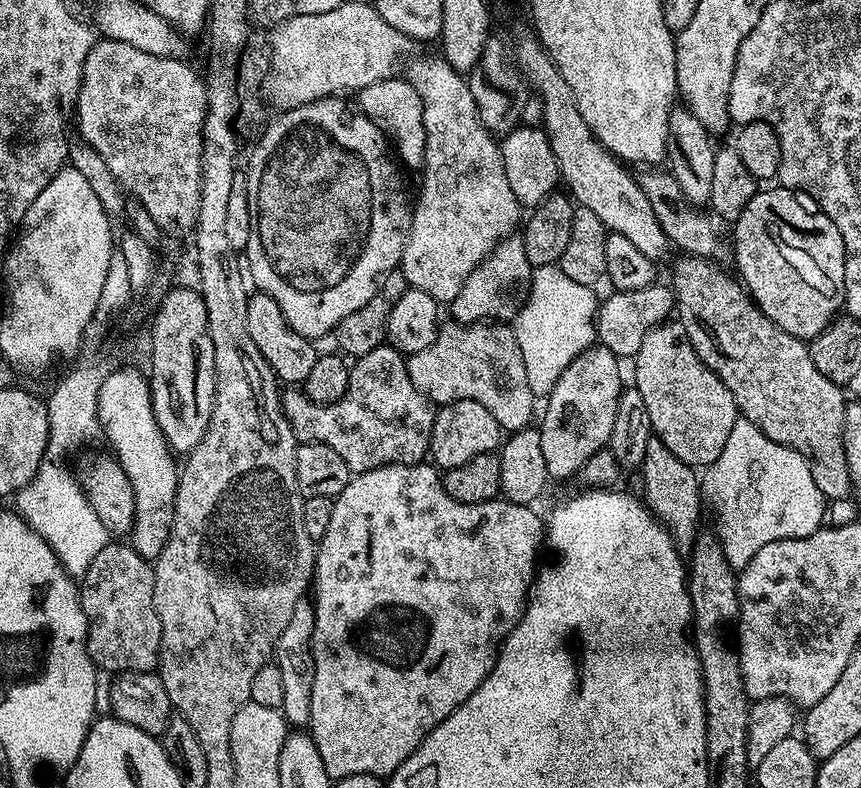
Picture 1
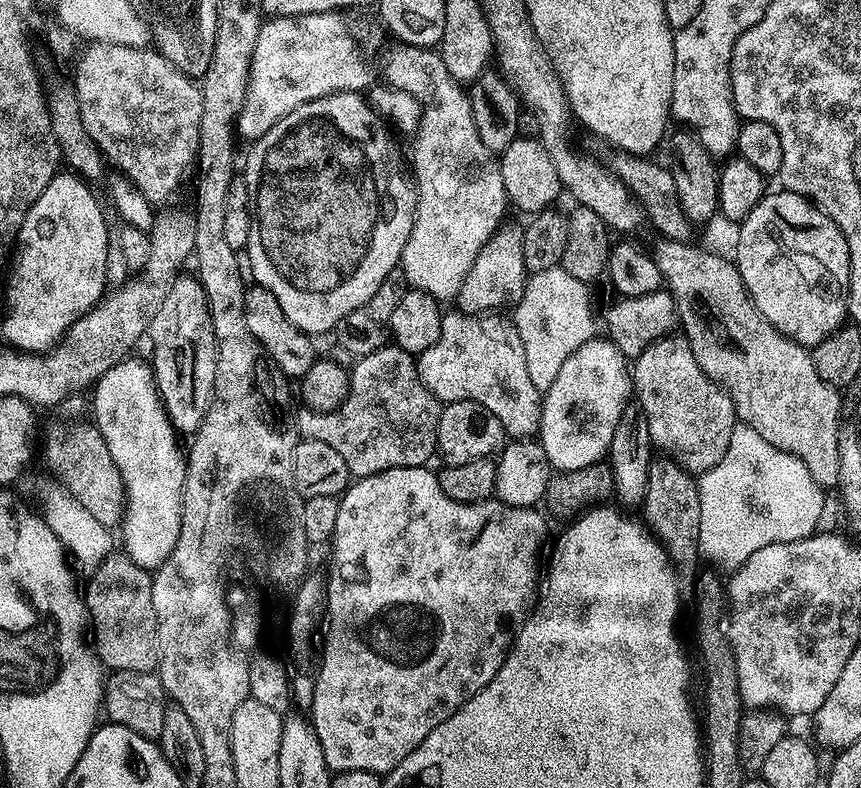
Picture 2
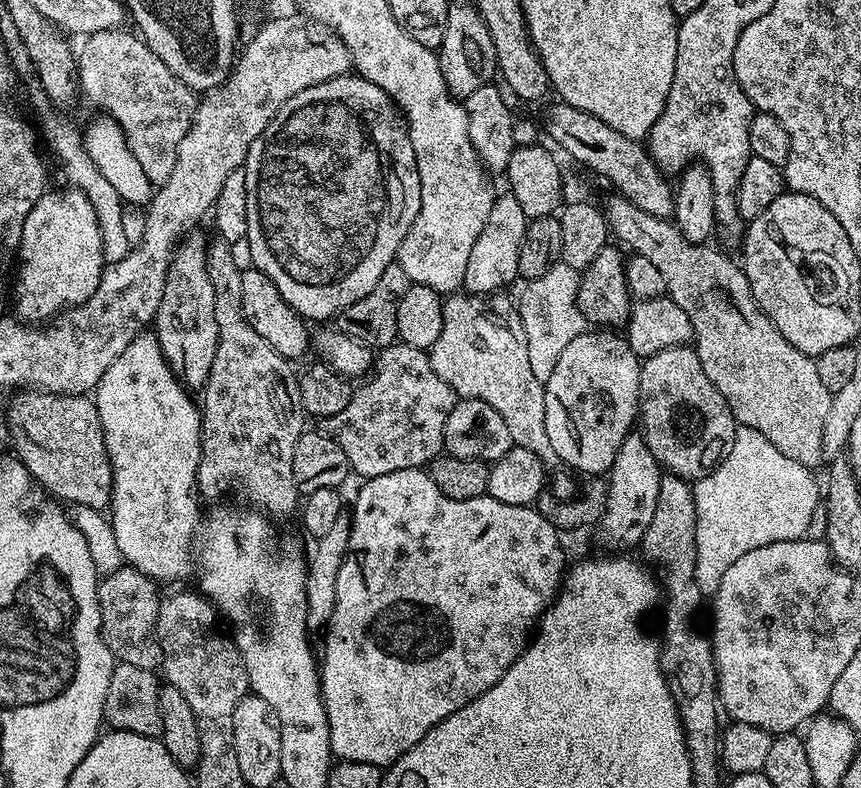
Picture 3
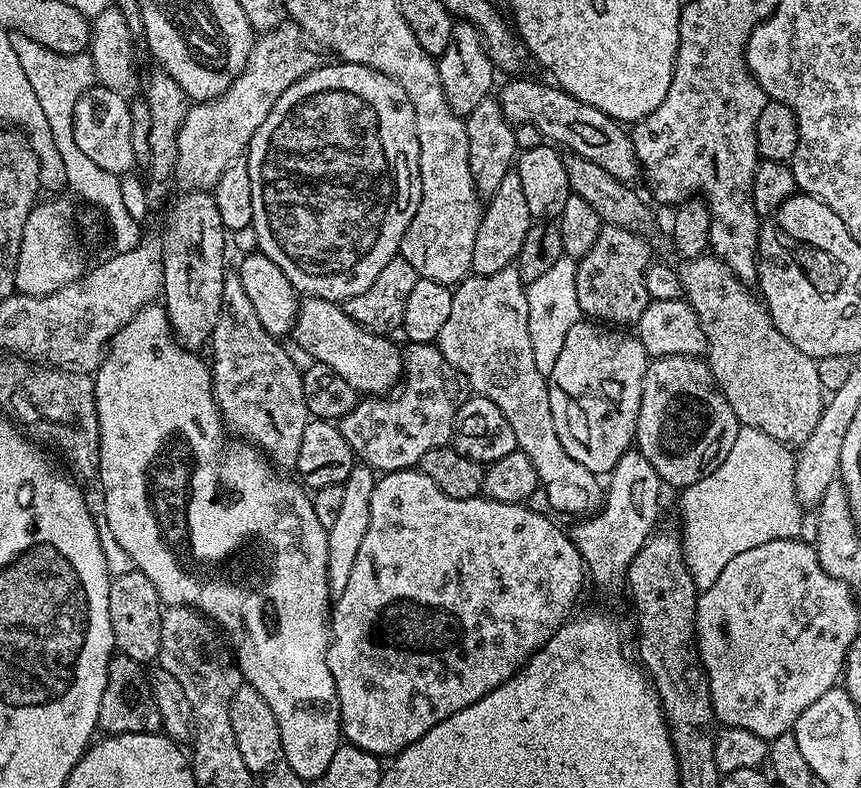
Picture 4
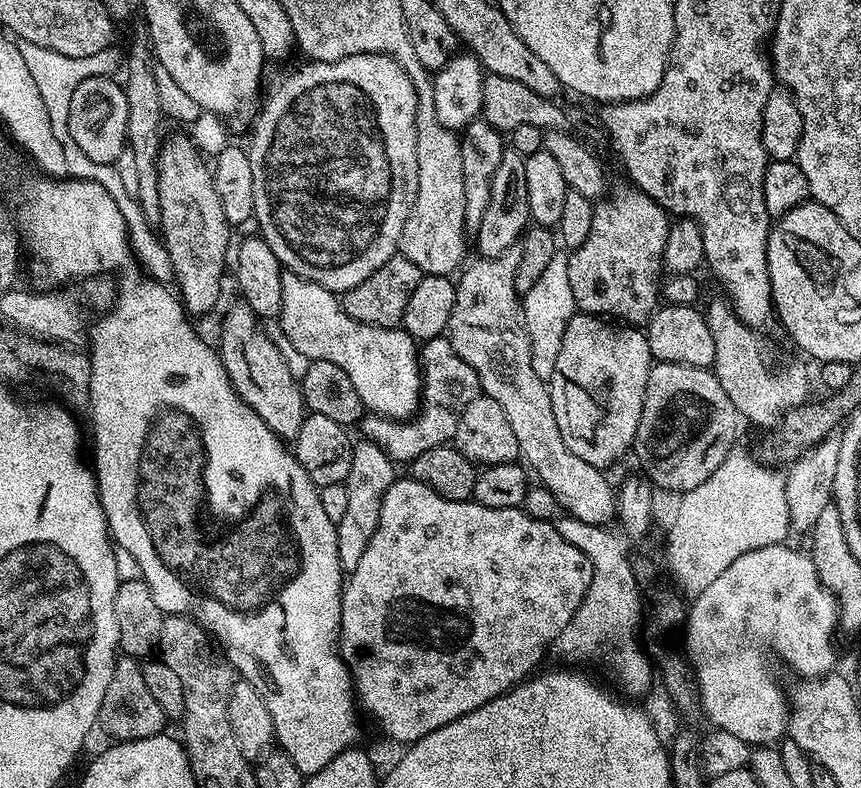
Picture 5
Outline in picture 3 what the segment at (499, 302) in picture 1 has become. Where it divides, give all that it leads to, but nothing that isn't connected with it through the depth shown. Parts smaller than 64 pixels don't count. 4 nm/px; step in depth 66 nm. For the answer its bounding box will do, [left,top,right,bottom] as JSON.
[462,194,528,296]

